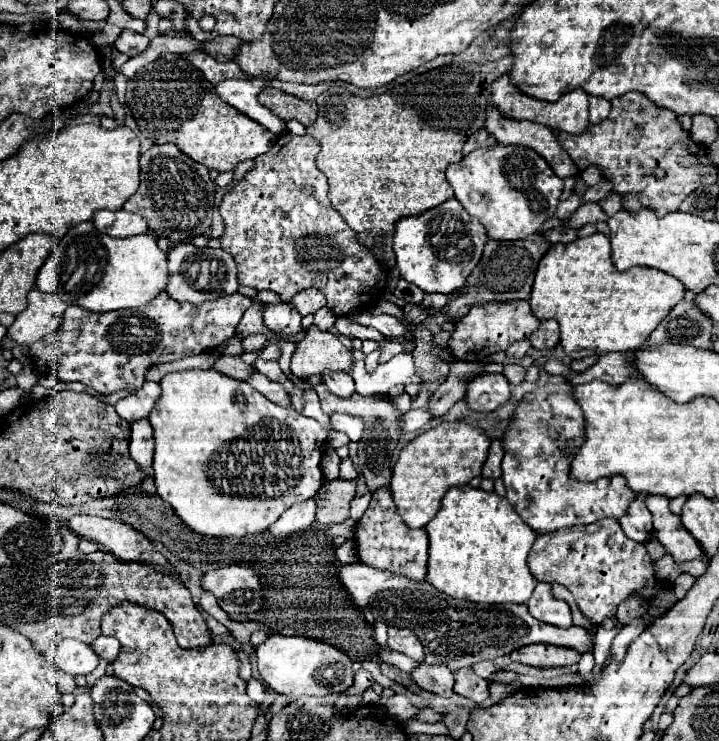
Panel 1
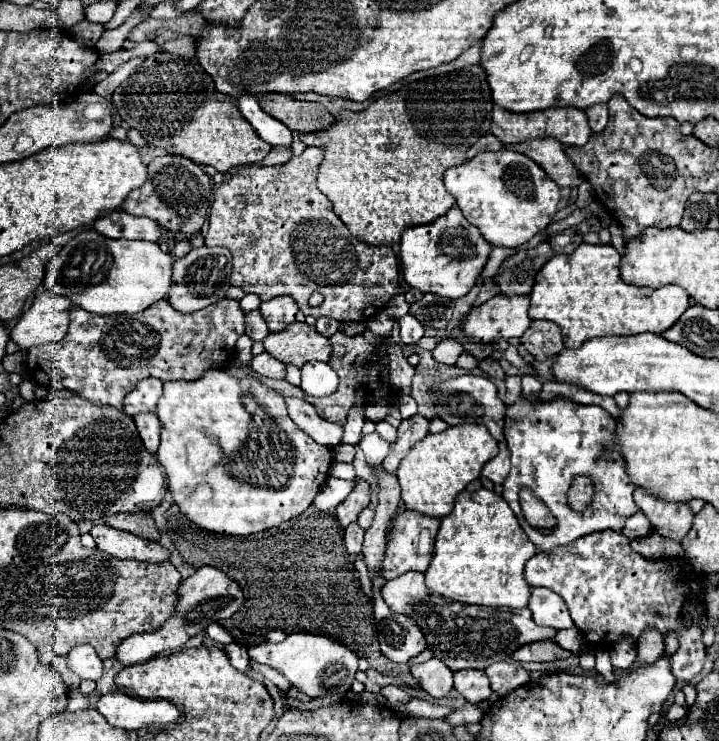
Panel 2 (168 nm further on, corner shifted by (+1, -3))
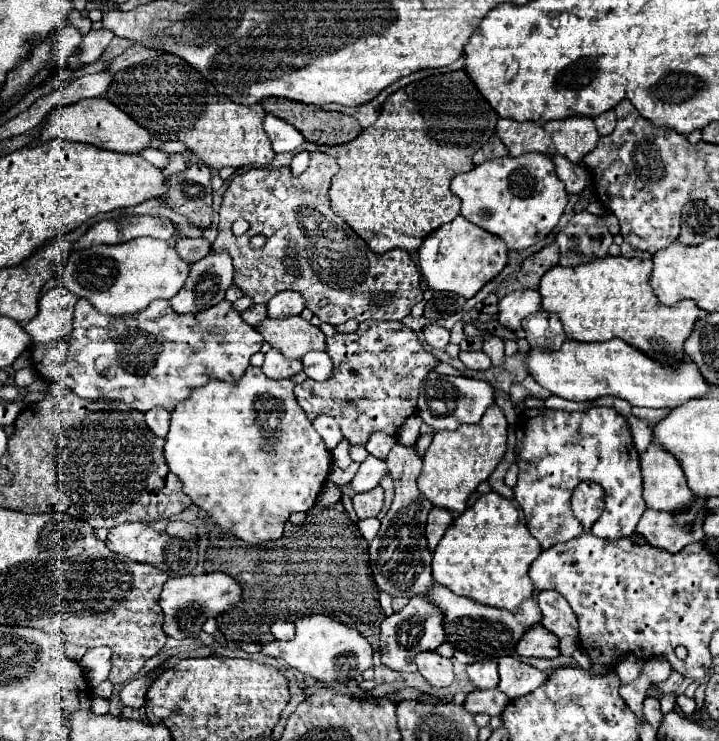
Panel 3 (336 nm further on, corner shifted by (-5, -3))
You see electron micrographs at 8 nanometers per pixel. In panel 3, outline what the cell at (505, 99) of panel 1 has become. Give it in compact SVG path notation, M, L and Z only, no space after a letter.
M568 117L568 119L560 119L560 121L548 121L546 125L536 125L530 121L518 123L512 119L498 119L496 135L504 141L504 145L508 147L508 153L512 157L518 157L524 153L542 153L548 157L560 155L572 163L580 163L582 157L586 153L590 153L600 139L590 117Z

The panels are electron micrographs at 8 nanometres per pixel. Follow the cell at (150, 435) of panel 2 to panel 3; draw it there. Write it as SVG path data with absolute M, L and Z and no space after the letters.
M154 407L146 411L144 415L146 415L146 423L152 429L152 433L158 437L166 437L168 427L170 427L170 411L166 407Z

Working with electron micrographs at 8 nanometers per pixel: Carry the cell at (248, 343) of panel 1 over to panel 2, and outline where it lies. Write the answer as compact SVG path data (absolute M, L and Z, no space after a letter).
M250 311L246 313L246 335L252 339L252 341L264 341L266 335L268 335L268 327L266 327L266 321L262 319L260 311Z

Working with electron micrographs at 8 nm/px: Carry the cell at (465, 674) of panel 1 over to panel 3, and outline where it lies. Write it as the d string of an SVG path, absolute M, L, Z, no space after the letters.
M480 661L468 665L468 677L476 689L494 689L498 685L498 665L496 661Z

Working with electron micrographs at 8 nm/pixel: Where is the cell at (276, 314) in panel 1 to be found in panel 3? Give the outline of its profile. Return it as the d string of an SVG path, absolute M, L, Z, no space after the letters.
M284 291L268 301L268 317L292 317L304 311L304 297L296 291Z

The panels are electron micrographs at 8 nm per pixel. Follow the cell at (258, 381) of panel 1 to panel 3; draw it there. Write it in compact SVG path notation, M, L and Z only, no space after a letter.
M322 415L314 421L314 429L320 433L320 437L324 439L328 451L332 451L334 447L338 447L338 443L342 441L342 431L336 423L336 419L328 417L328 415Z

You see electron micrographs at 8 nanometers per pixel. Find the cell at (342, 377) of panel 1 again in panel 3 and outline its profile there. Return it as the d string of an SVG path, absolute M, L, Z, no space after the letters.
M310 351L308 355L304 355L302 363L304 373L314 381L326 381L328 377L332 377L332 359L326 351Z

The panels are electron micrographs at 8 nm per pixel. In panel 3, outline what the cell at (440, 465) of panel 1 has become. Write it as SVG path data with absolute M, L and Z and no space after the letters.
M494 403L480 423L462 425L456 431L440 431L434 433L428 451L424 453L424 467L418 477L418 489L432 501L434 507L450 509L454 515L460 515L466 509L468 497L476 491L476 487L486 481L500 459L506 453L506 415Z

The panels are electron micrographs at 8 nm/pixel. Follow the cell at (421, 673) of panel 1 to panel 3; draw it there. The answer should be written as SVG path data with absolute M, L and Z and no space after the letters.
M420 651L416 655L416 665L420 675L432 685L432 687L448 687L454 681L452 661L438 655L436 651Z

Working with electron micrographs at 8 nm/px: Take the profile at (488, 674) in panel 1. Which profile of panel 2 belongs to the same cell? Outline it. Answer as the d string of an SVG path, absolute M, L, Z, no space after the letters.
M506 661L492 663L486 669L486 675L490 679L492 691L498 693L498 695L508 695L510 691L528 683L528 671L516 667L514 663L506 663Z

